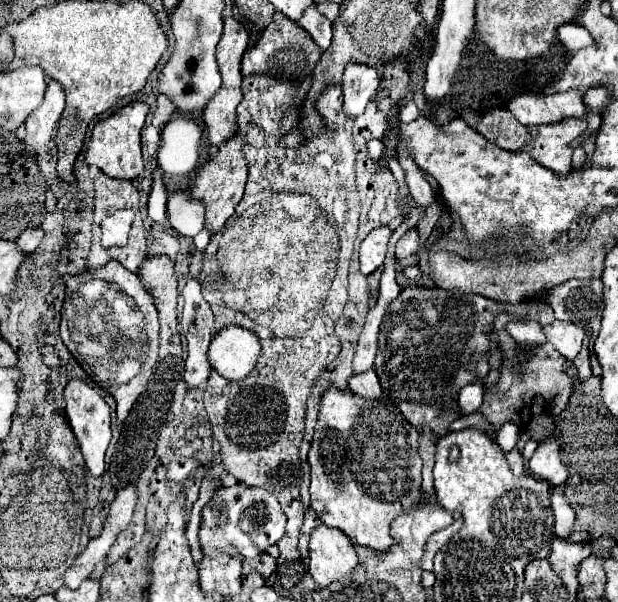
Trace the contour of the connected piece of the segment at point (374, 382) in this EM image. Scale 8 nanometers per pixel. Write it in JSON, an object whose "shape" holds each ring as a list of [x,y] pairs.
{"shape":[[[368,370],[364,374],[354,374],[348,380],[348,388],[362,398],[378,398],[382,394],[382,388],[374,370]]]}

